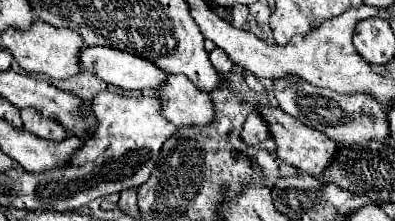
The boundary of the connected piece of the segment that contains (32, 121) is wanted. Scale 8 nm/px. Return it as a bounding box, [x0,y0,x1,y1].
[22,109,66,141]

